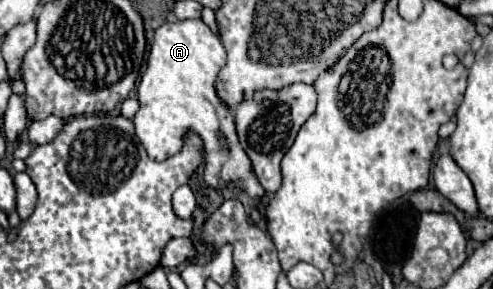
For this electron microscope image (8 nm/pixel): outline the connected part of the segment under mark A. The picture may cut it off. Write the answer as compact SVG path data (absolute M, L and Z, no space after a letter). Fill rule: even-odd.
M201 19L163 23L155 31L147 69L143 71L137 87L141 109L133 119L135 133L153 161L165 161L181 151L185 135L193 131L203 141L203 181L207 187L239 187L253 199L263 197L265 189L253 173L249 155L239 143L233 111L215 91L217 73L223 65L225 49L221 39L211 33Z

